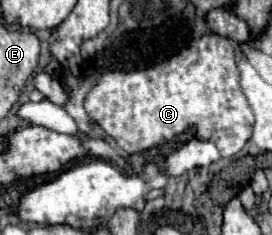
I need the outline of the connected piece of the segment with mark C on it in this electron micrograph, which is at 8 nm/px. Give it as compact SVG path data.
M203 35L199 41L191 41L187 49L177 53L173 59L149 67L145 71L107 71L101 75L99 83L87 93L85 111L89 117L117 141L119 149L125 153L139 153L149 147L173 141L177 135L185 133L189 127L197 127L199 139L211 139L223 157L239 153L251 137L253 131L253 111L239 85L239 69L235 65L233 41L221 35Z

